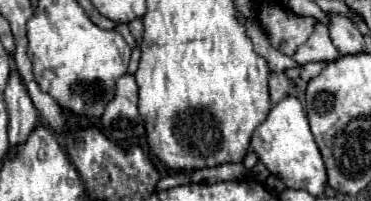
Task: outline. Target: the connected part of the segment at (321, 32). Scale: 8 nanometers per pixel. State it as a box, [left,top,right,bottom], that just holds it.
[291,22,339,64]

